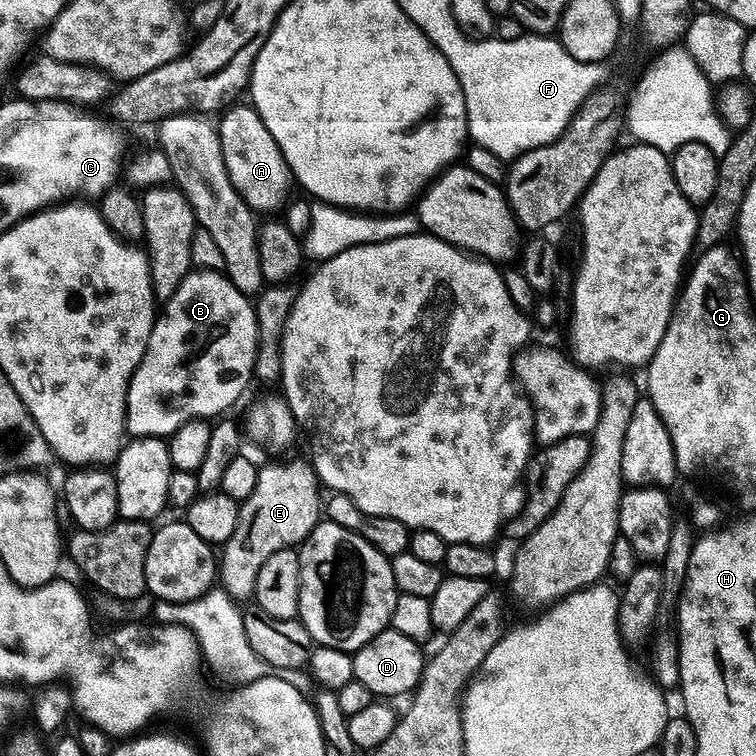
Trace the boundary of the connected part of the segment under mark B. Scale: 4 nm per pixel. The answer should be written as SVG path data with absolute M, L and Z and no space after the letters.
M193 270L182 278L178 290L169 300L163 301L154 326L150 330L150 342L146 342L146 354L138 362L138 370L130 378L124 427L129 437L158 436L167 438L191 420L216 418L244 392L244 387L254 376L256 366L256 310L253 301L243 296L223 271Z

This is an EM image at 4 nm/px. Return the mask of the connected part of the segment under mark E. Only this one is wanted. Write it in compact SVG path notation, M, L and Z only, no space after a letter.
M307 459L260 468L258 486L250 498L239 501L240 513L234 534L218 552L218 584L235 602L251 601L256 591L258 570L274 550L296 548L322 519L322 485Z

